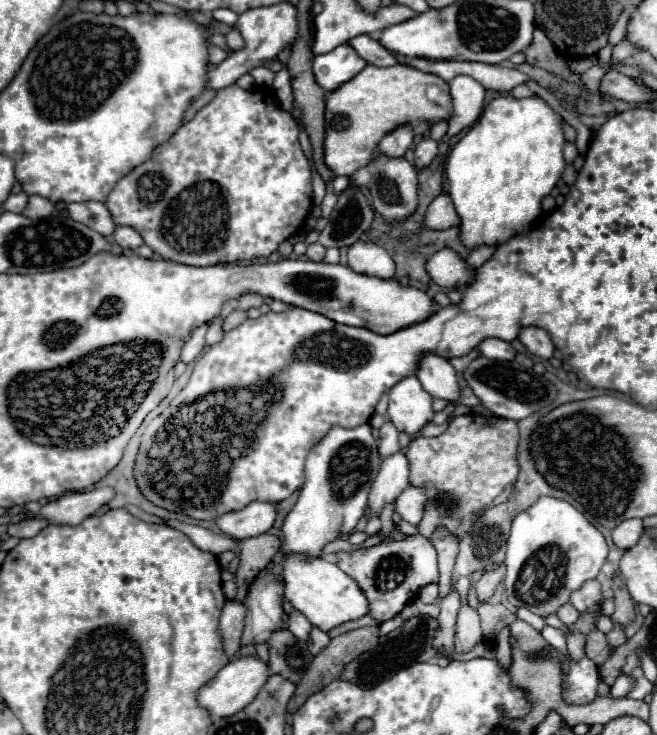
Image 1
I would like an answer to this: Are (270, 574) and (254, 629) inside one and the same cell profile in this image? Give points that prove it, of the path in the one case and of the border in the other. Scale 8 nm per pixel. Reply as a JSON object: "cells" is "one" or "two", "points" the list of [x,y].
{"cells":"one","points":[[254,608]]}

